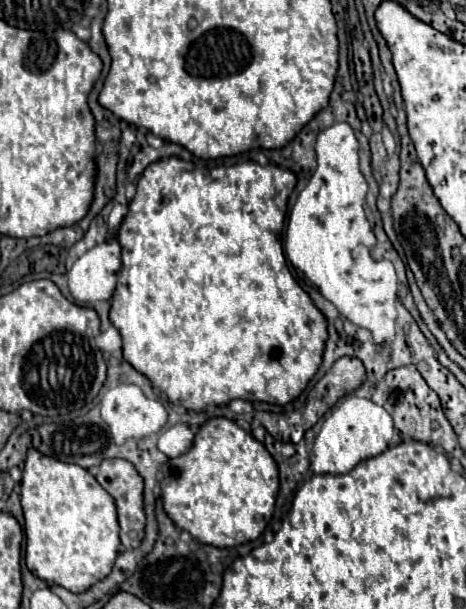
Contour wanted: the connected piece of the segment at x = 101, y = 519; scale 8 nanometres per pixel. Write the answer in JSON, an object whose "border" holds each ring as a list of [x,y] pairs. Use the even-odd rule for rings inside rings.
{"border":[[[28,449],[22,467],[22,511],[26,533],[26,567],[40,579],[72,593],[82,593],[104,579],[118,555],[118,519],[112,497],[80,465],[62,463]]]}

